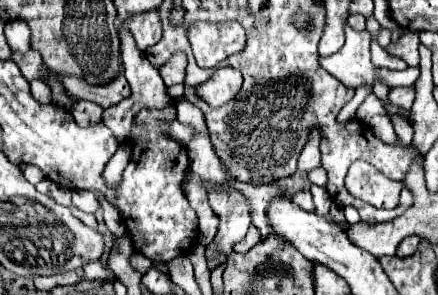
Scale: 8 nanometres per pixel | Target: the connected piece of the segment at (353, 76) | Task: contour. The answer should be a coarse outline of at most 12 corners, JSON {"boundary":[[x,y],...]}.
{"boundary":[[346,25],[346,43],[320,63],[350,89],[382,81],[412,85],[418,67],[392,71],[370,61],[370,33]]}

